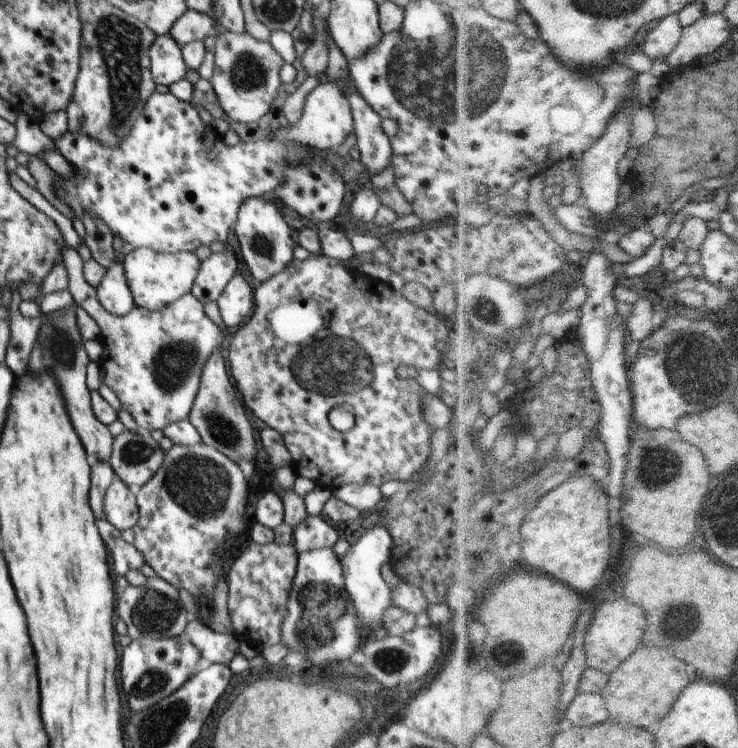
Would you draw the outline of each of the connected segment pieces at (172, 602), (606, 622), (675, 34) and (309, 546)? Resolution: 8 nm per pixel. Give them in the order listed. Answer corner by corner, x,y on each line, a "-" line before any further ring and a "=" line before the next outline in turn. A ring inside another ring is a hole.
148,577
144,586
129,585
116,602
116,614
126,622
132,640
176,638
185,636
191,617
180,601
179,589
160,577
=
627,597
608,600
604,602
604,606
600,604
585,639
587,664
589,667
595,667
610,674
616,672
620,664
625,664
638,651
646,628
648,628
648,620
646,620
644,608
640,604
632,604
=
679,13
667,16
648,34
643,52
652,61
655,59
666,60
678,48
684,29
=
308,515
304,522
293,529
292,544
298,553
321,548
332,549
338,540
338,531
321,516

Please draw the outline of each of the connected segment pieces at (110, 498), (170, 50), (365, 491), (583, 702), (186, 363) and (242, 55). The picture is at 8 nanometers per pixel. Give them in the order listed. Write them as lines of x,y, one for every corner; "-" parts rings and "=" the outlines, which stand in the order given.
114,480
106,490
104,511
108,522
120,531
133,529
138,524
140,514
135,493
122,480
=
157,35
148,50
150,70
155,84
170,86
186,76
187,66
181,47
168,35
=
344,484
340,488
332,490
332,499
340,499
354,506
357,510
371,511
384,505
380,487
373,484
=
579,693
568,710
568,716
578,726
584,726
588,722
600,724
610,720
610,710
606,706
605,695
=
66,245
62,248
62,258
64,268
68,271
69,291
75,301
74,305
84,308
100,328
99,339
105,350
103,360
100,362
104,373
103,383
118,396
121,406
129,410
140,428
150,432
164,430
168,424
188,419
200,388
202,368
206,360
212,356
212,352
222,350
222,345
230,332
222,330
208,318
204,312
204,304
191,292
168,304
164,310
153,313
137,306
126,316
110,314
97,299
97,288
84,280
84,261
78,251
=
219,28
218,40
214,46
215,65
209,82
214,88
222,110
230,119
239,123
260,121
272,108
282,80
280,70
284,59
268,40
256,40
247,31
234,33

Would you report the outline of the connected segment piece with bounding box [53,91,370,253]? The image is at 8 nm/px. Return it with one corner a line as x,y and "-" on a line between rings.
154,91
154,94
146,100
144,104
144,110
142,110
141,118
138,118
136,122
132,125
132,130
130,134
122,140
120,146
104,146
100,144
100,141
94,140
91,136
86,136
86,134
72,134
72,132
66,131
66,134
58,140
54,140
54,148
58,150
58,153
66,158
66,162
73,167
74,174
70,178
56,177
58,184
53,186
53,191
55,195
60,199
64,200
66,204
70,207
70,210
74,212
74,218
82,219
84,214
94,214
96,218
100,218
110,230
112,234
118,236
118,239
122,239
123,242
128,242
132,244
135,249
137,248
152,248
156,252
160,253
175,253
175,252
195,252
200,246
209,246
212,242
223,242
227,244
226,238
230,234
233,226
238,220
238,209
242,206
242,202
247,198
261,197
263,194
268,194
268,192
274,192
282,182
284,182
284,176
286,176
286,168
292,168
292,166
300,166
302,164
308,164
316,152
316,156
324,158
330,162
330,166
342,176
344,181
358,181
360,183
367,182
370,174
366,170
366,166
362,164
360,160
350,160
350,162
344,162
340,156
337,156
335,150
318,150
315,148
310,148
305,144
300,144
299,142
294,142
293,140
270,140
266,137
264,140
257,141
239,141
235,146
226,145
224,142
223,135
218,133
211,125
206,125
196,108
192,103
180,100
176,98
172,93
161,94

